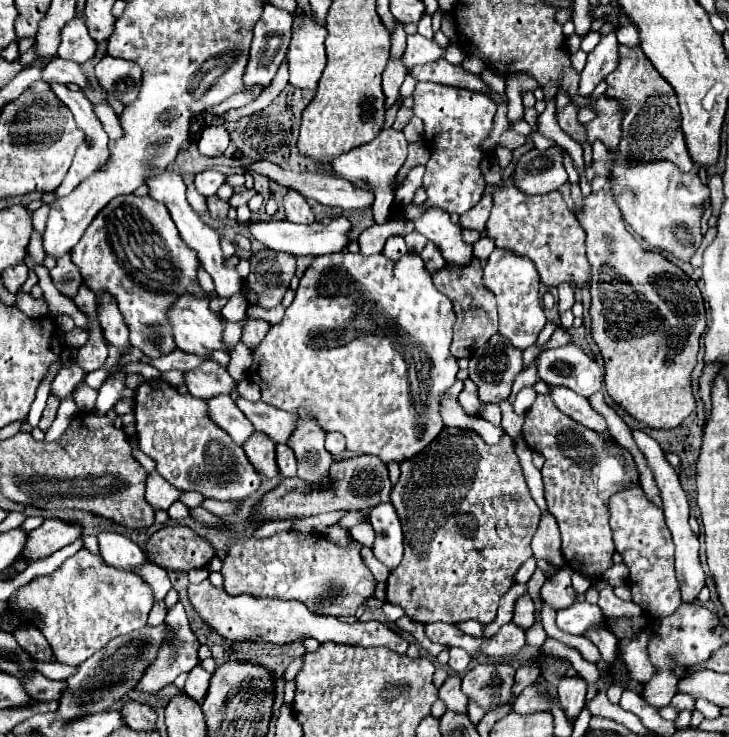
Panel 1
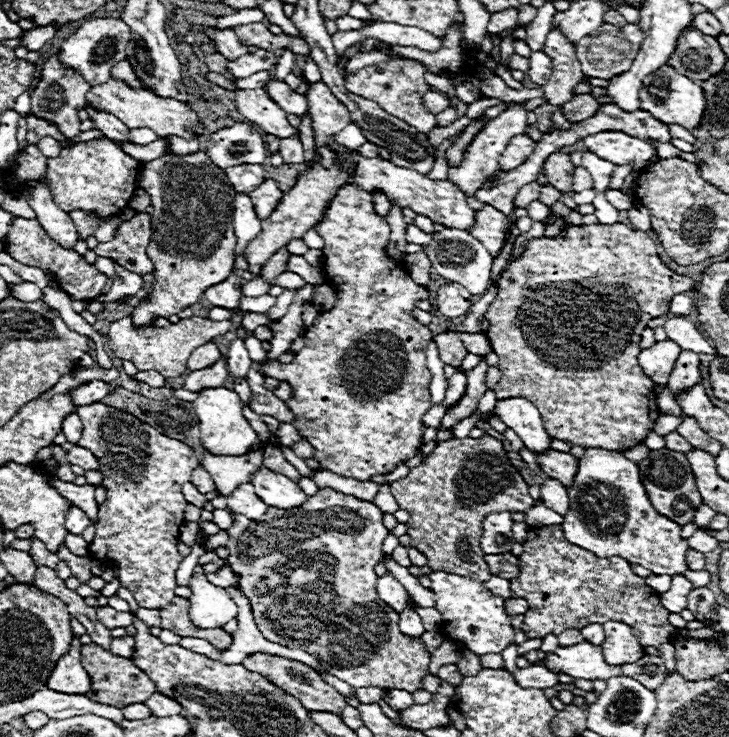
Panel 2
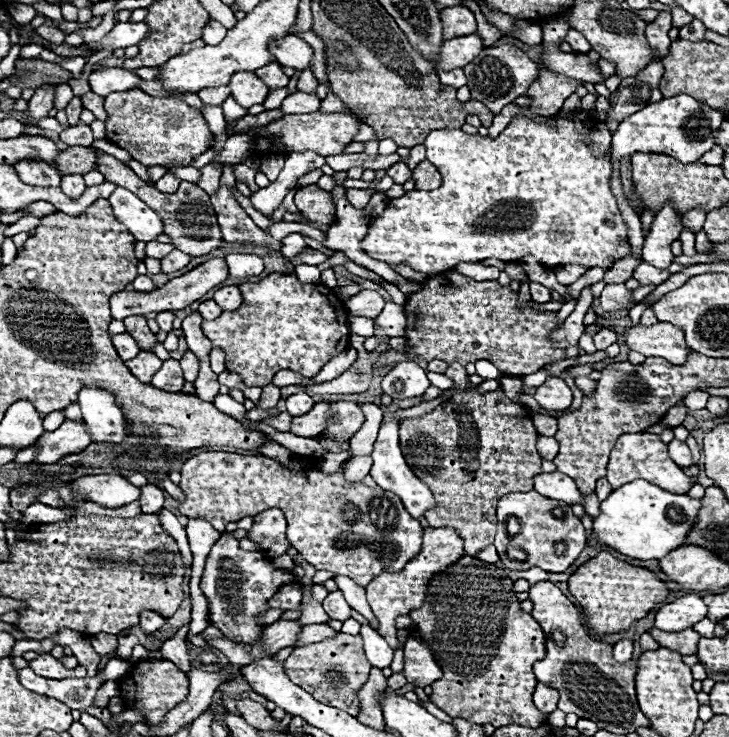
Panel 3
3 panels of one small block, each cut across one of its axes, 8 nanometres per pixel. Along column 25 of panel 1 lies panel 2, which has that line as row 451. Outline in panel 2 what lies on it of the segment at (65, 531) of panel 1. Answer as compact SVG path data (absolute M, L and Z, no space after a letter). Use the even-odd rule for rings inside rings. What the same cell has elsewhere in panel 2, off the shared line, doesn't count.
M548 450L544 454L536 456L542 472L548 478L554 478L558 482L562 482L564 486L572 486L576 472L578 472L578 458L566 452L556 452L556 450Z

